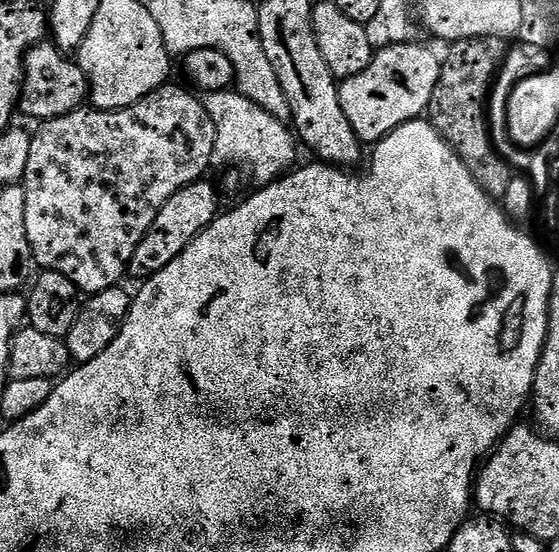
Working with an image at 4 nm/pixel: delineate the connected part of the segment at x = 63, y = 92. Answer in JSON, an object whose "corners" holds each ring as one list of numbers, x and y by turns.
{"corners":[[41,42,29,48,24,56,24,82,20,85,18,108,21,113,25,112,35,122,62,118,85,107,89,96,86,74,69,53,51,42]]}

